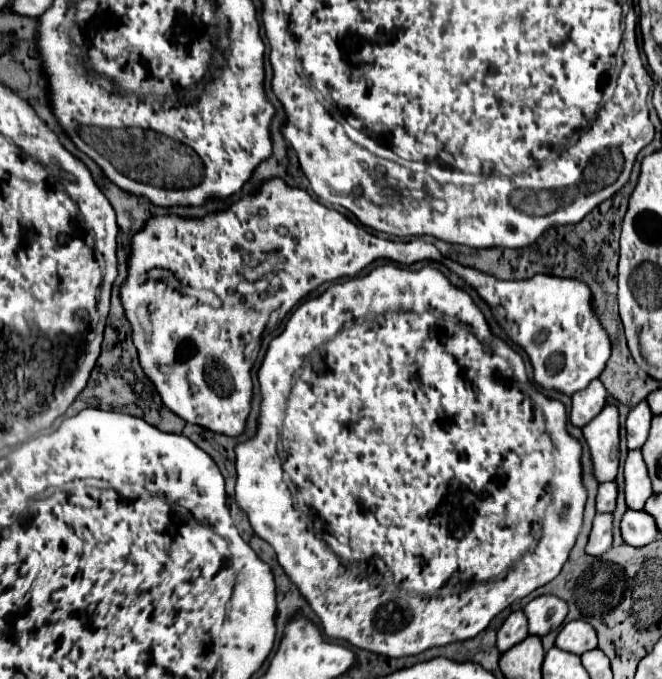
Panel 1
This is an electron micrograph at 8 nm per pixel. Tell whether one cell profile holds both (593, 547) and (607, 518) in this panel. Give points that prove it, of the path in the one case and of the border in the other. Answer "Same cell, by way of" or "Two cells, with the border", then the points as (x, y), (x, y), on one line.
Same cell, by way of (596, 540)

